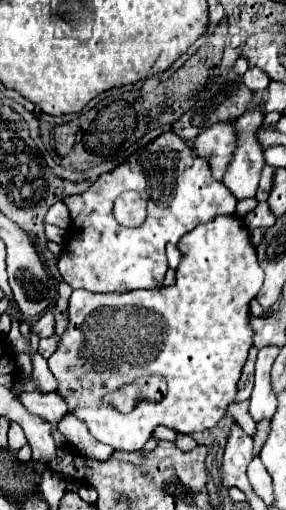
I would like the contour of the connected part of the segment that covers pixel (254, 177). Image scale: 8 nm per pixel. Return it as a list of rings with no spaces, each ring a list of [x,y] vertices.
[[[246,111],[242,117],[234,121],[236,145],[222,183],[232,191],[232,195],[238,201],[254,197],[258,189],[264,157],[256,135],[262,117],[262,111]]]

